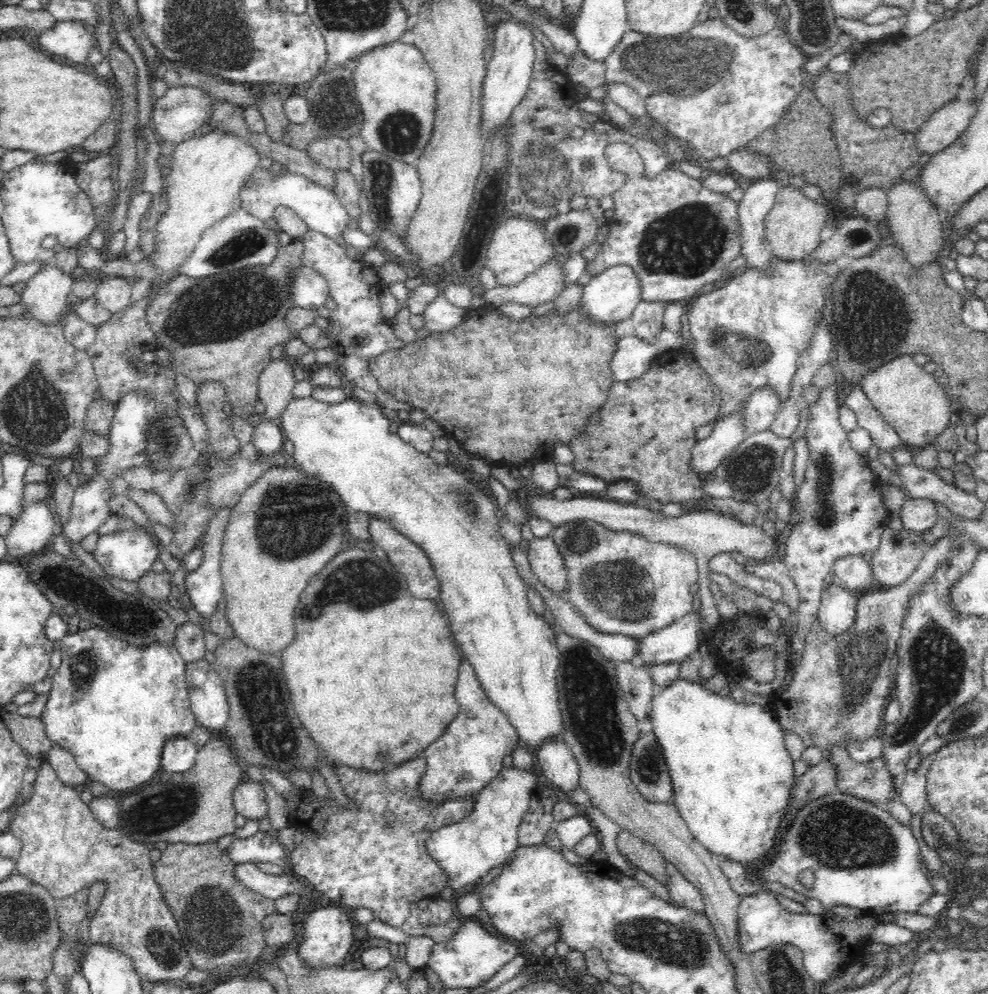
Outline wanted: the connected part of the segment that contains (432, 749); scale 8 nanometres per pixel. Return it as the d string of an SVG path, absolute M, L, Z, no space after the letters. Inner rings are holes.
M463 660L459 666L455 697L459 704L456 718L448 724L447 731L432 742L422 754L427 760L427 770L422 778L422 796L436 801L444 801L446 797L452 797L453 794L456 797L464 797L466 793L477 795L480 789L483 789L504 768L502 763L504 756L512 756L513 750L521 745L516 729L505 718L505 714L490 702L477 679L472 664L467 660Z

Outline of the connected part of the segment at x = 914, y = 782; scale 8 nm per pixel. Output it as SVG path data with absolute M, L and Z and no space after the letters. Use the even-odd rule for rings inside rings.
M934 755L922 758L922 764L917 769L907 771L903 783L896 789L896 794L901 797L911 813L916 813L927 804L927 774Z

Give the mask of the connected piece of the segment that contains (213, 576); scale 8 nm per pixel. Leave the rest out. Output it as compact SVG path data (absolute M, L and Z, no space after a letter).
M222 508L213 517L203 542L203 561L194 571L186 575L185 588L198 612L198 616L209 618L216 610L223 596L222 571L220 571L220 554L222 540L229 522L230 508Z

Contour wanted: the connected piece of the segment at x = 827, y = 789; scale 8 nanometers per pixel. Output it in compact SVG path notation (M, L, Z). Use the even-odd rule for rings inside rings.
M823 758L817 765L809 767L792 784L790 812L796 813L811 800L833 792L836 782L836 765L831 758Z

